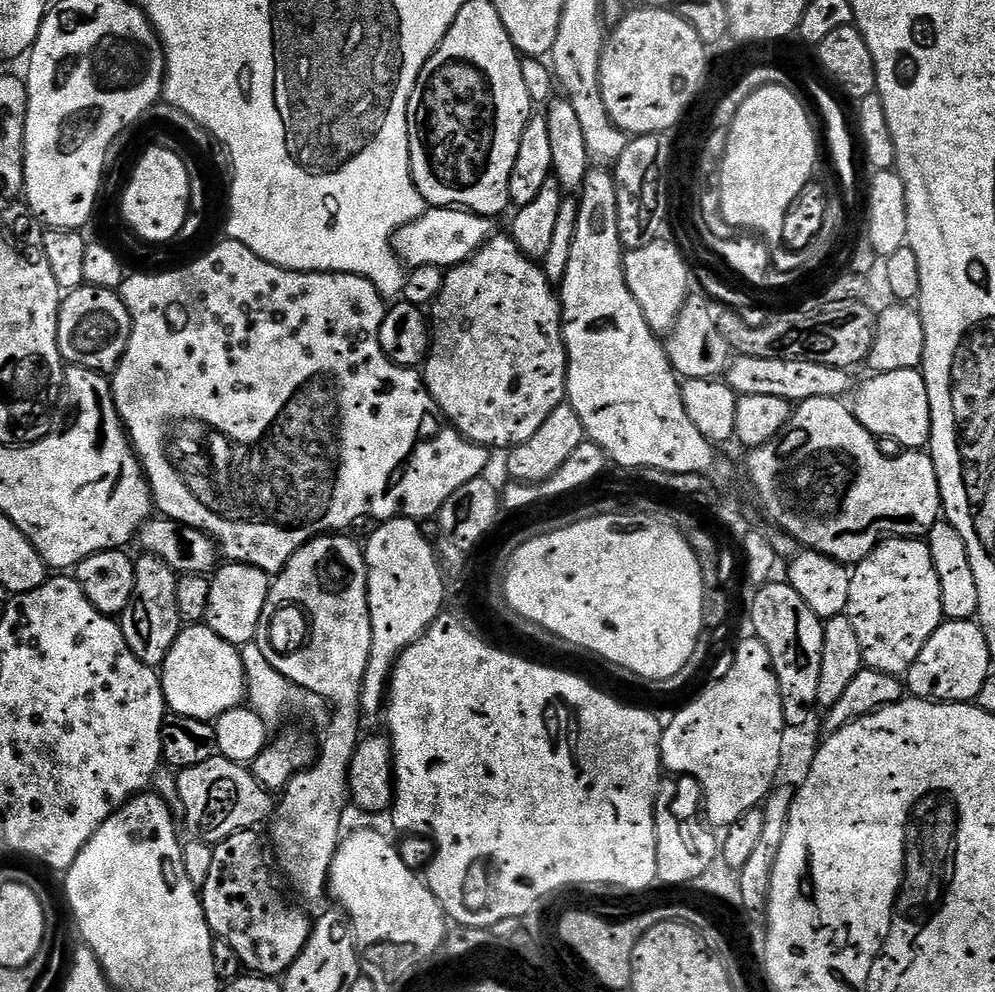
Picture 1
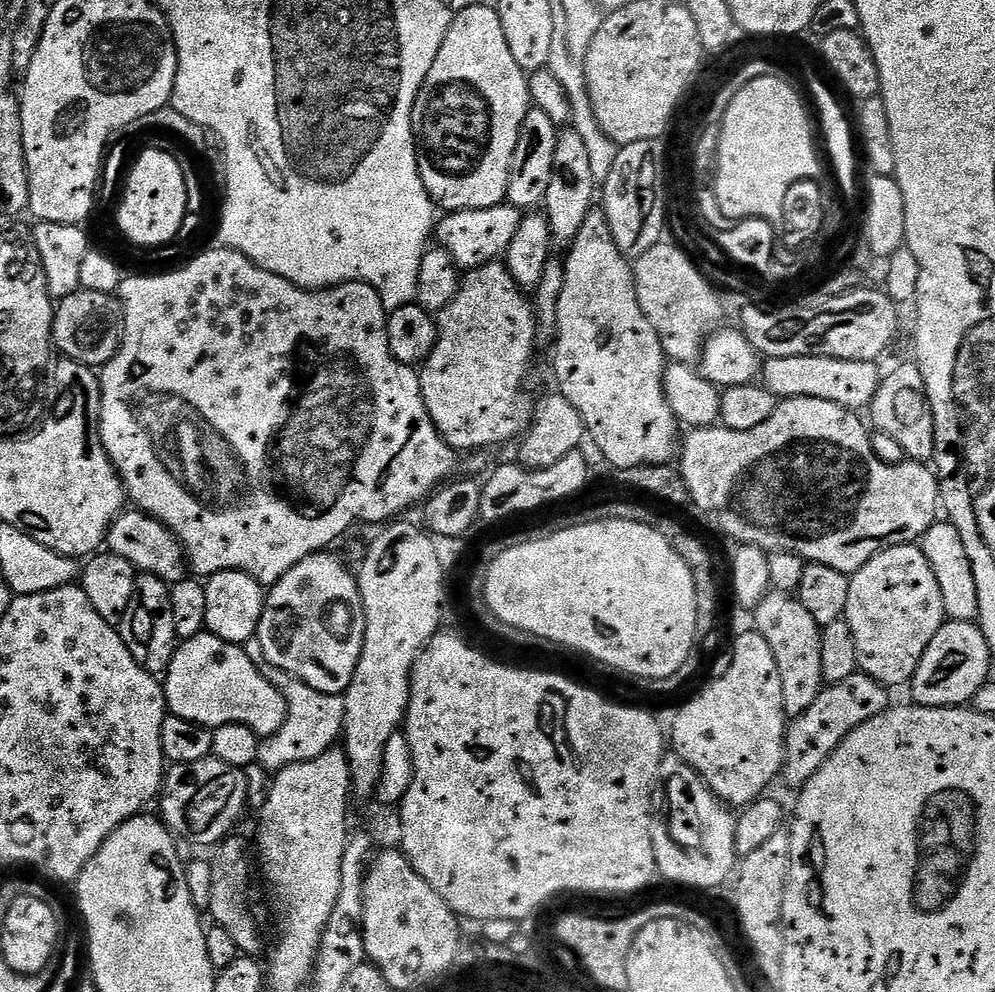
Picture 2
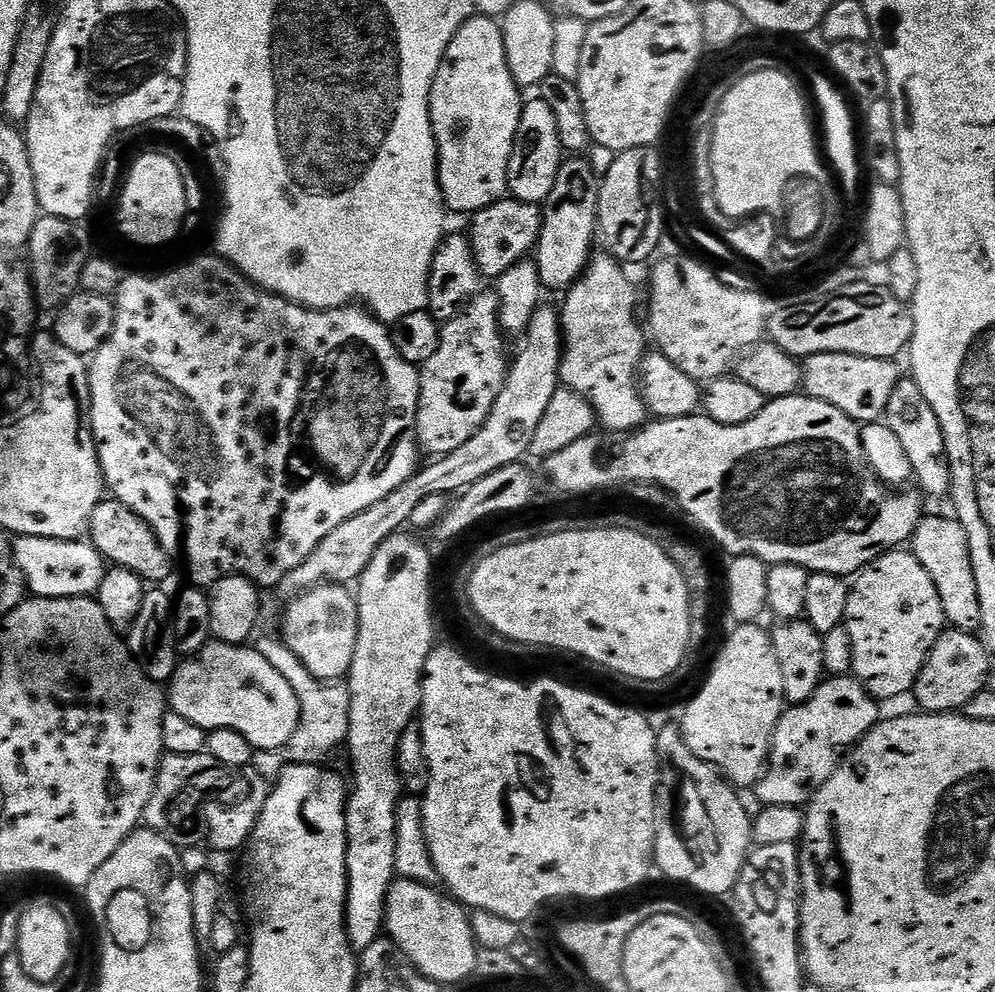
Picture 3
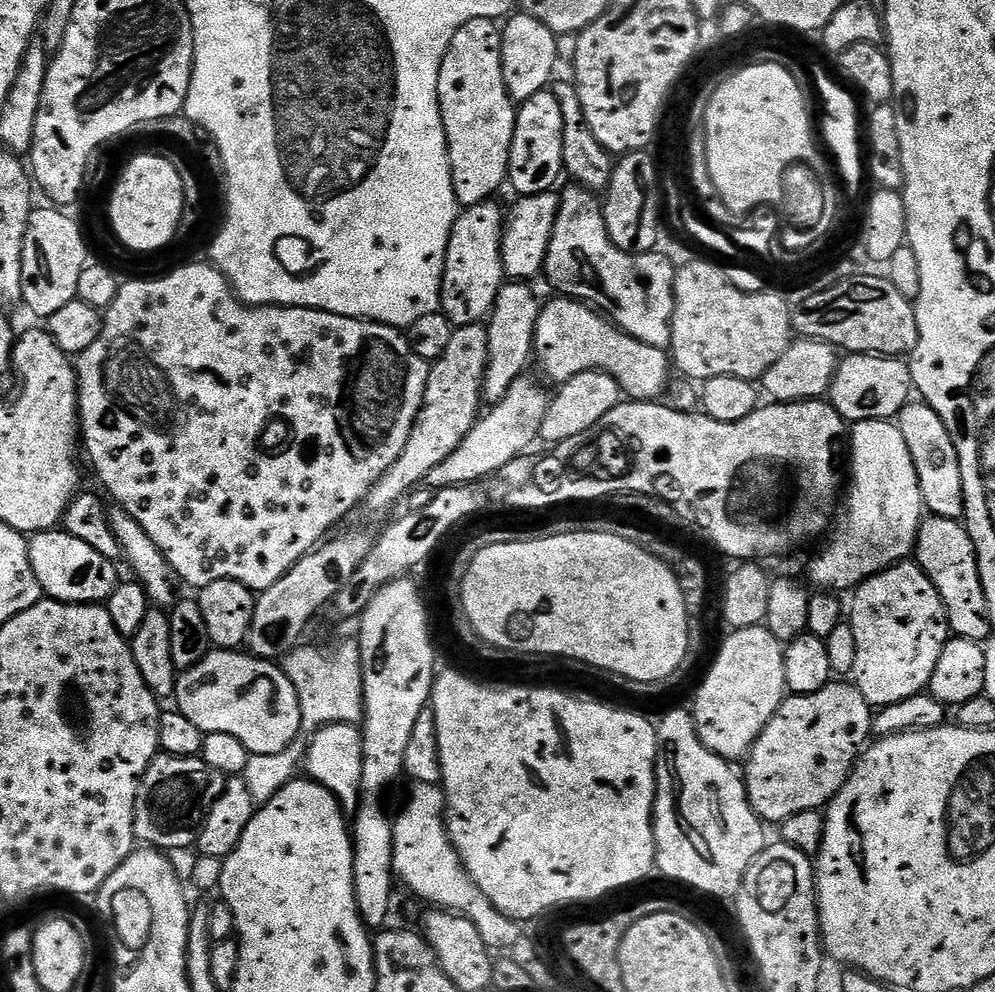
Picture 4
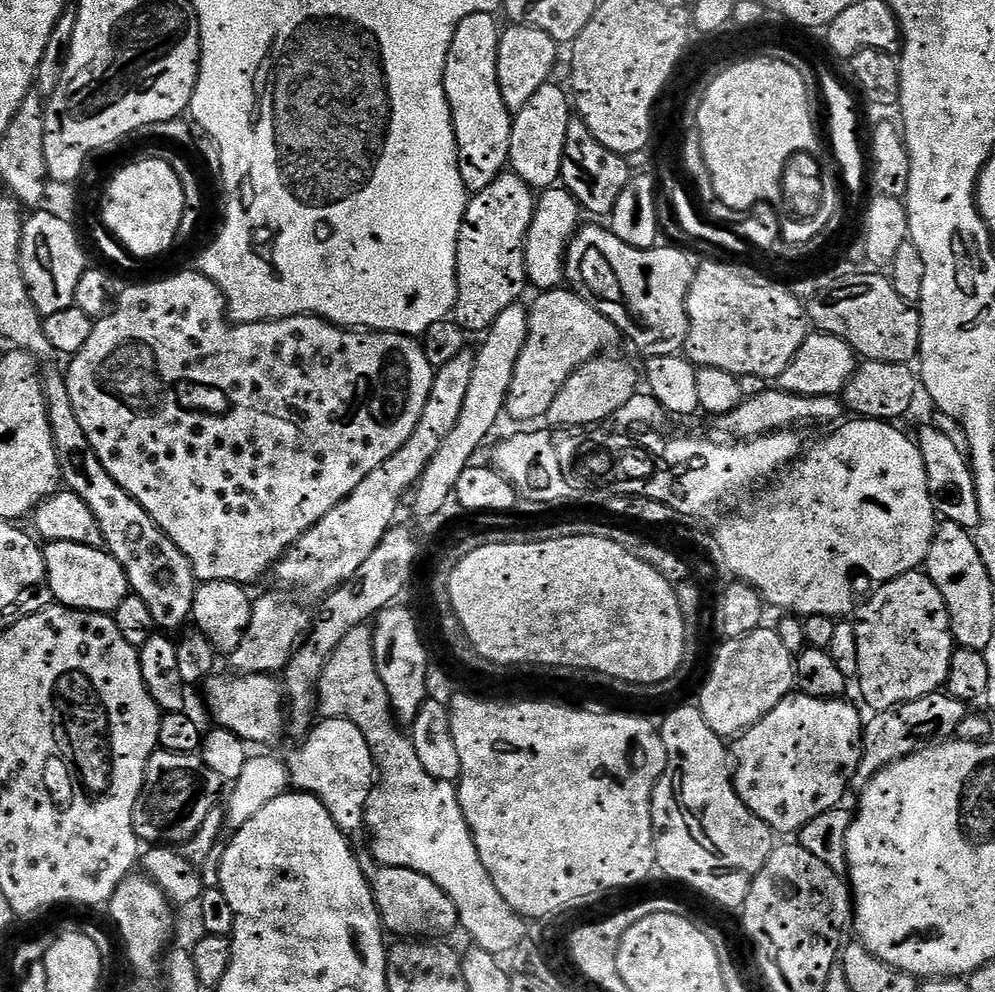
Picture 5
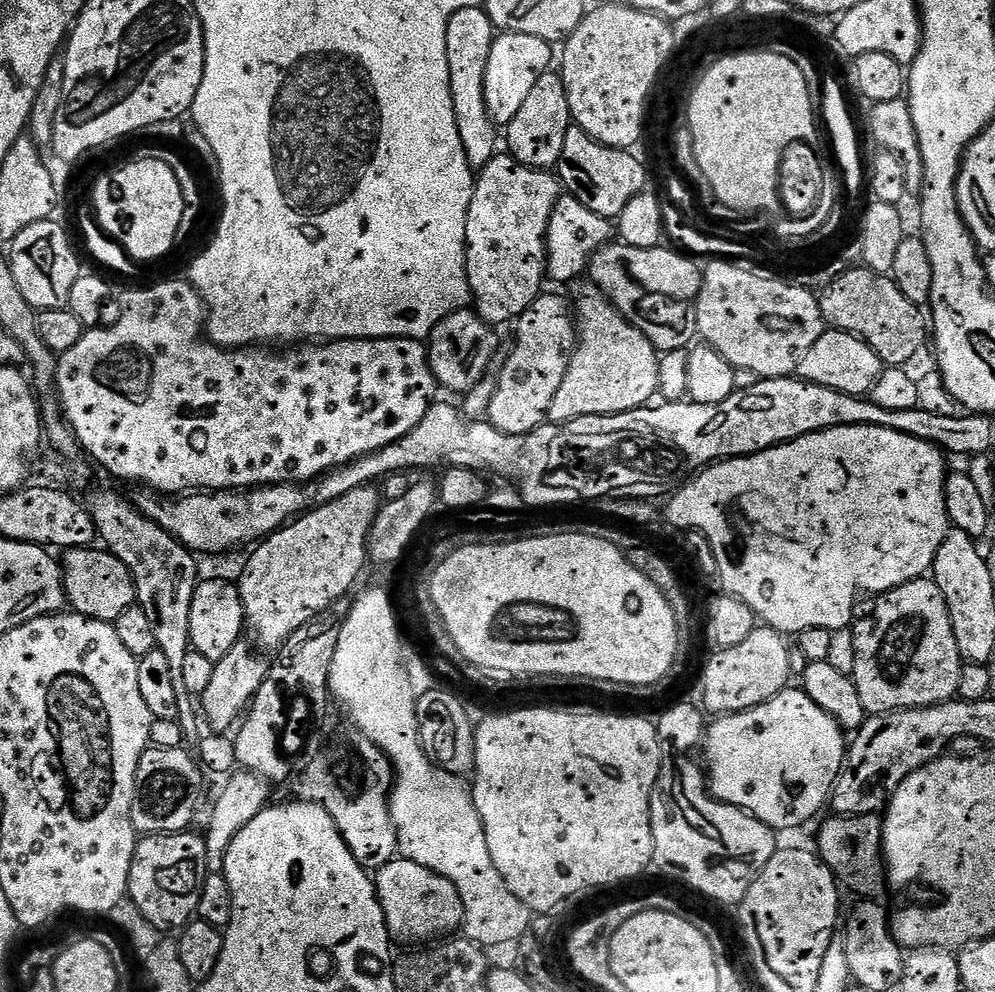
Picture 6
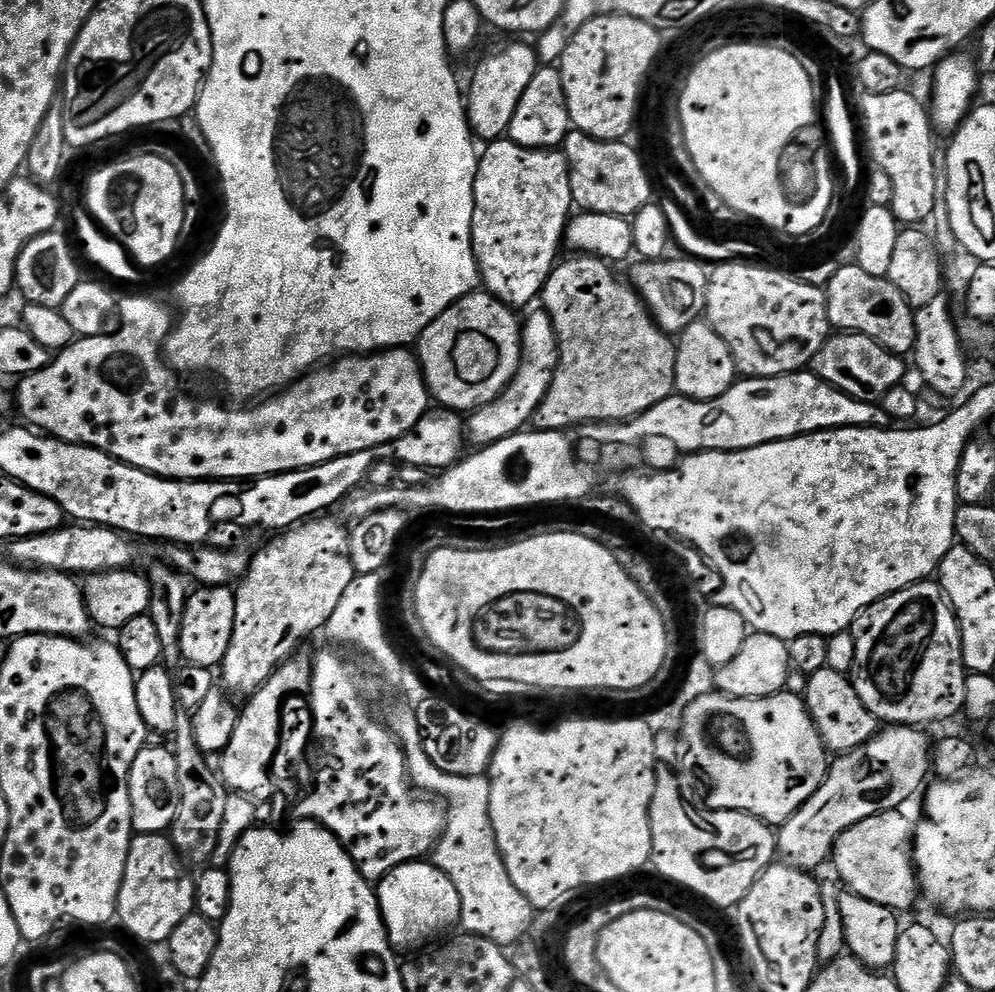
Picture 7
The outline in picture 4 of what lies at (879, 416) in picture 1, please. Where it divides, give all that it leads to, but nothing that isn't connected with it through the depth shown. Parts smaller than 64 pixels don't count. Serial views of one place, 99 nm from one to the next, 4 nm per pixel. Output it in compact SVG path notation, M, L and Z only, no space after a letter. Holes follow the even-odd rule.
M910 402L900 411L898 427L902 438L906 438L910 458L914 458L914 470L918 470L918 482L925 509L933 516L963 521L962 466L958 466L958 450L942 418L938 418L938 414L929 404Z

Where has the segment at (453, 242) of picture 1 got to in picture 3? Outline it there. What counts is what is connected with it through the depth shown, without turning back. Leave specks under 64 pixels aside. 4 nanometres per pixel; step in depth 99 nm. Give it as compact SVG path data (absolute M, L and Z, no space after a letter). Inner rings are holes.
M505 198L497 204L483 208L471 217L472 253L476 259L476 267L484 278L495 278L506 274L510 266L525 259L535 249L540 238L540 221L542 208L539 204L523 204L520 200Z

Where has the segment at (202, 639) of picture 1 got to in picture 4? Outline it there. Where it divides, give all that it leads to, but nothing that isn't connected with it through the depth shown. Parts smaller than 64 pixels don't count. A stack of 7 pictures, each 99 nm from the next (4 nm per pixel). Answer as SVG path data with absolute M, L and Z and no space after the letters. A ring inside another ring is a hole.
M213 650L198 666L179 673L174 693L175 707L207 734L234 734L253 756L273 756L297 743L301 735L298 694L279 663L262 660L244 650Z

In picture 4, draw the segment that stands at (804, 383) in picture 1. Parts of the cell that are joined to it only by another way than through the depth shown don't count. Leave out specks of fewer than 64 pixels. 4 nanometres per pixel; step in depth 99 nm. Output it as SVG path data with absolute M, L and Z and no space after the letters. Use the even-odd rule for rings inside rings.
M858 352L845 355L837 363L827 399L846 422L895 421L913 396L912 369L907 359L895 356L869 356L866 352Z

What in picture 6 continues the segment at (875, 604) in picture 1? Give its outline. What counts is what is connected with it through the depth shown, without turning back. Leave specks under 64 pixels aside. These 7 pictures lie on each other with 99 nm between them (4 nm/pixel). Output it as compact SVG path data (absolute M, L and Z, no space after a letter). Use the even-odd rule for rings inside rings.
M935 579L911 580L892 588L879 597L872 616L857 619L851 625L854 634L854 670L852 680L862 698L865 713L897 712L903 708L925 708L953 699L958 693L958 682L964 669L960 659L958 642L954 642L954 626L950 622L950 610L942 590Z

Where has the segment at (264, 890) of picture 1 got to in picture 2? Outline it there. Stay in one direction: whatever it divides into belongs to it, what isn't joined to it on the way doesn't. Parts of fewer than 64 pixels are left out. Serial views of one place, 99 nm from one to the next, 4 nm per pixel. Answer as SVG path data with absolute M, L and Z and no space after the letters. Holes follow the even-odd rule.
M237 834L229 835L227 838L215 845L216 857L211 857L212 865L212 885L210 886L210 906L207 911L213 916L215 927L227 930L230 938L234 938L234 946L238 946L241 954L259 957L260 951L264 948L264 940L260 937L260 928L256 925L256 920L252 917L252 908L248 905L248 887L252 884L252 864L254 868L254 856L248 853L248 844Z

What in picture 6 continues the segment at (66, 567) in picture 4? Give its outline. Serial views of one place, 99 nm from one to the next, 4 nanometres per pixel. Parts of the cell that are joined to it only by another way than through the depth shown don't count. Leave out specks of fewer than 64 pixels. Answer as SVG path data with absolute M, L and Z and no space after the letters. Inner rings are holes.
M89 546L67 549L63 556L64 598L67 607L77 616L114 622L136 604L134 578L130 578L130 570L126 570L112 552Z

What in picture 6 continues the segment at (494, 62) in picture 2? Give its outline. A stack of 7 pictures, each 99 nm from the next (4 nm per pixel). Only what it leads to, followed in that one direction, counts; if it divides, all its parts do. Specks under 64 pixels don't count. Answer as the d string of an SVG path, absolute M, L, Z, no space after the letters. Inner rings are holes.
M483 7L458 10L446 26L446 58L450 70L450 94L454 98L454 114L458 134L466 150L468 164L479 170L497 155L496 132L486 106L486 62L490 62L490 46L496 40L498 29Z

